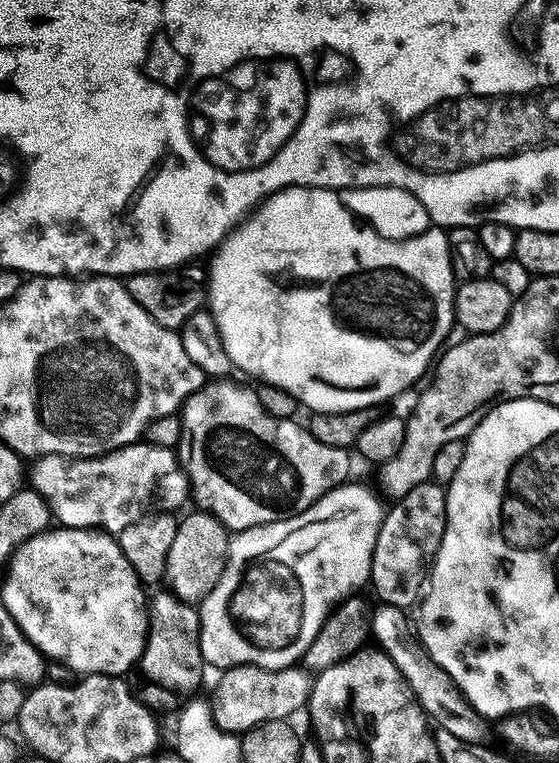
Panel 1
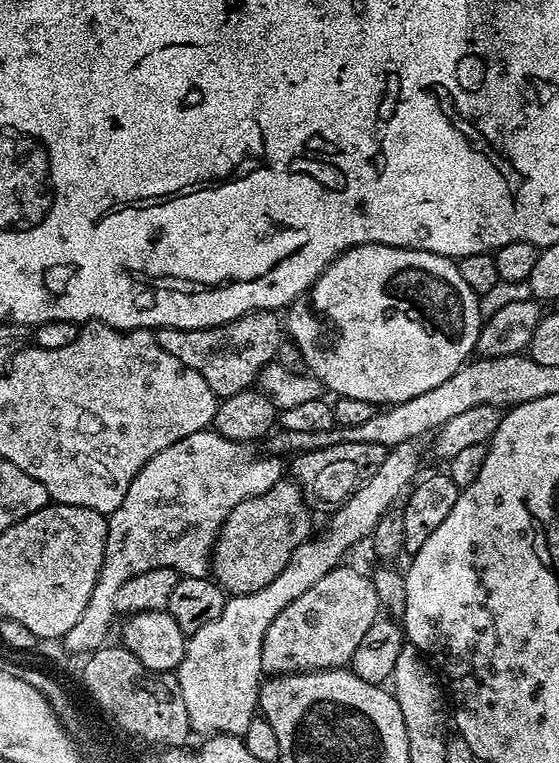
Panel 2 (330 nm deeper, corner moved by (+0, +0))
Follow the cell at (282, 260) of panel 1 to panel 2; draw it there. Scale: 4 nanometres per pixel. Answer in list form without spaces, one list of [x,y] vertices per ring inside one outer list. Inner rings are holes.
[[[363,244],[358,248],[351,248],[350,251],[344,252],[333,260],[332,265],[327,268],[325,272],[312,283],[311,288],[295,300],[293,304],[287,309],[286,315],[286,332],[293,344],[298,346],[298,350],[302,352],[305,369],[311,375],[315,376],[321,381],[325,389],[329,393],[333,392],[333,397],[339,398],[345,396],[346,398],[362,398],[362,402],[370,402],[377,406],[391,406],[393,404],[401,404],[402,402],[410,402],[410,398],[418,398],[418,394],[426,394],[426,390],[434,390],[434,386],[442,386],[442,382],[446,382],[446,378],[450,378],[462,367],[463,364],[469,363],[470,357],[476,352],[476,343],[478,342],[478,334],[480,333],[480,325],[482,323],[482,315],[480,312],[480,301],[474,290],[470,290],[470,286],[466,286],[466,281],[463,280],[459,267],[449,257],[439,256],[438,254],[430,254],[426,250],[414,250],[413,248],[395,248],[394,246],[382,246],[381,244]]]

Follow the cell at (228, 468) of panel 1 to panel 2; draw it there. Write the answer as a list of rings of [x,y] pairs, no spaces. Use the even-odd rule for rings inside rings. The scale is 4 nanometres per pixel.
[[[325,443],[325,448],[316,448],[313,452],[304,452],[293,464],[290,472],[295,483],[299,484],[305,493],[316,500],[325,500],[331,506],[339,506],[352,495],[356,489],[361,488],[374,474],[378,474],[378,466],[387,458],[389,449],[377,444],[349,444]]]

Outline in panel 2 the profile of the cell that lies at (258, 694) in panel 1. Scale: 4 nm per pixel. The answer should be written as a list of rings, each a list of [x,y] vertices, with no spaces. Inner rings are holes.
[[[347,566],[330,570],[270,622],[262,642],[264,672],[320,672],[323,668],[345,667],[381,612],[378,594],[365,573],[363,576],[358,569]]]

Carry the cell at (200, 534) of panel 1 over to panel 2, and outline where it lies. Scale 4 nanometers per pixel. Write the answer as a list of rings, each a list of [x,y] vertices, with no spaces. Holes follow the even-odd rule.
[[[282,478],[266,494],[238,502],[226,518],[212,554],[211,575],[225,593],[241,596],[270,586],[292,560],[298,546],[309,539],[312,516],[304,505],[305,493],[299,484]]]

